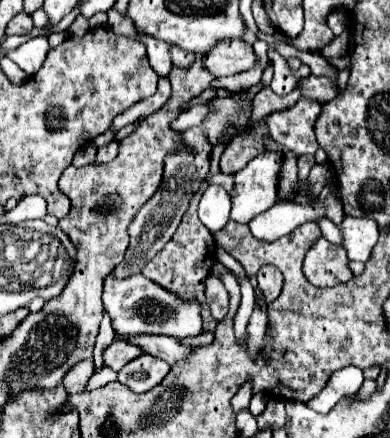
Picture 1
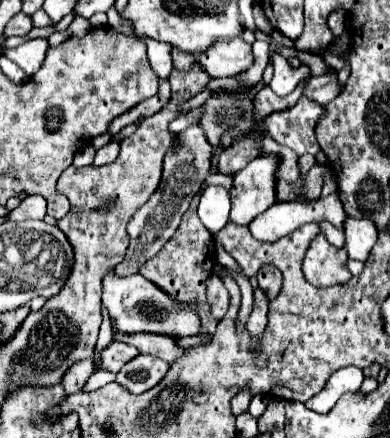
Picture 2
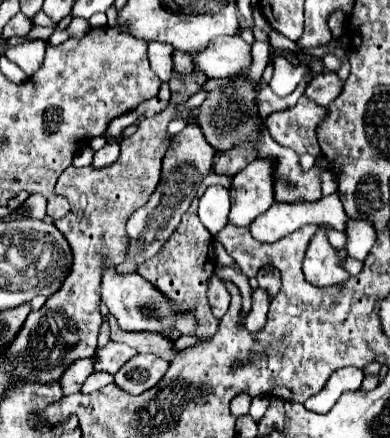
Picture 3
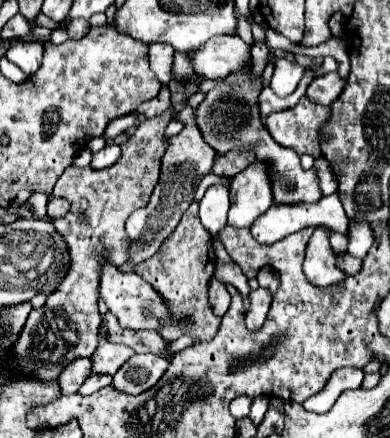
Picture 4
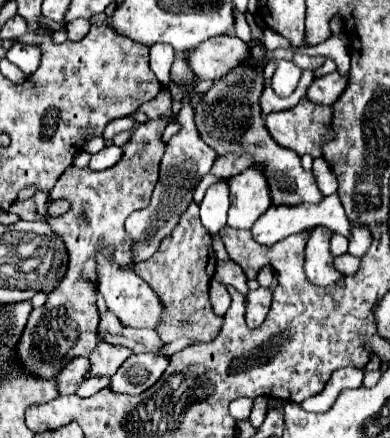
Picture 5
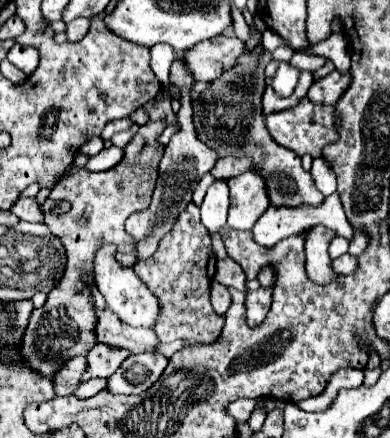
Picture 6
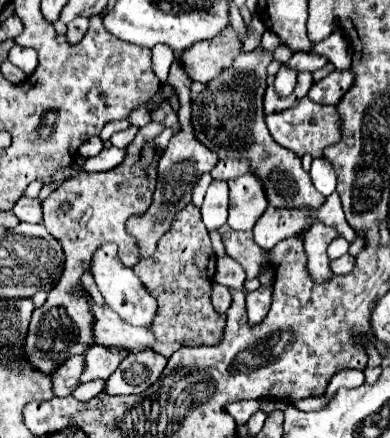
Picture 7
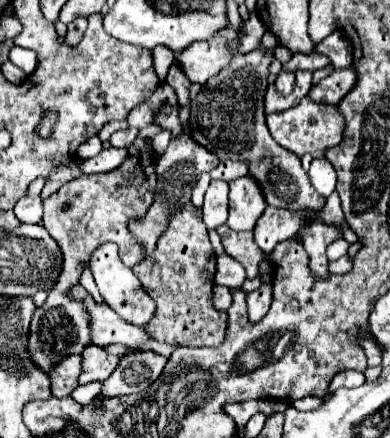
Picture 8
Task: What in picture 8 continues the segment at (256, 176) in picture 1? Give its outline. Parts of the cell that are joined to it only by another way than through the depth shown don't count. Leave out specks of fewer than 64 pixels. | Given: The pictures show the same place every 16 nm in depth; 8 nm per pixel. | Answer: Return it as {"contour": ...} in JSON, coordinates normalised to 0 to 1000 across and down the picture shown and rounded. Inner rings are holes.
{"contour":[[[631,397],[615,411],[595,411],[595,420],[590,420],[590,493],[585,493],[579,511],[595,525],[646,525],[682,470],[687,466],[677,466],[677,443],[667,438],[667,416],[651,402]]]}

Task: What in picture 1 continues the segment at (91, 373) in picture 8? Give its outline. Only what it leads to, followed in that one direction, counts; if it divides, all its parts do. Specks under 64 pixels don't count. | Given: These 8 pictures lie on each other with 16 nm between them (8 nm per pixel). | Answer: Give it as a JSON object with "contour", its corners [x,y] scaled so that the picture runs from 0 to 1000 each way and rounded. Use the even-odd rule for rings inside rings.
{"contour":[[[292,776],[277,799],[267,804],[267,831],[292,840],[292,845],[313,845],[313,836],[323,836],[333,822],[364,813],[364,795],[344,790],[344,785],[328,785],[318,776]]]}

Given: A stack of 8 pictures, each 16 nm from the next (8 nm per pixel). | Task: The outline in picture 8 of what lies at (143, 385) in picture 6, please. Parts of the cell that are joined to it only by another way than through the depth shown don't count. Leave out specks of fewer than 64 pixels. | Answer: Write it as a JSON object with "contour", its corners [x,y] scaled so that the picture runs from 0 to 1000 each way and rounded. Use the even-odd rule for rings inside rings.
{"contour":[[[338,804],[308,822],[303,840],[277,868],[267,868],[262,900],[308,904],[308,900],[354,900],[369,895],[421,845],[426,817],[400,804]]]}

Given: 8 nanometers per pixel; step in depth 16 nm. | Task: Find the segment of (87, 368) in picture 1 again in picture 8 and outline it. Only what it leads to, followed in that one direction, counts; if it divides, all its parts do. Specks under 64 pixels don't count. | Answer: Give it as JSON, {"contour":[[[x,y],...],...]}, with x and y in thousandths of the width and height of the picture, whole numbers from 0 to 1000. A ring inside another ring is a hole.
{"contour":[[[174,813],[123,854],[133,868],[133,900],[144,909],[185,900],[185,890],[200,881],[205,840],[210,840],[210,813]]]}

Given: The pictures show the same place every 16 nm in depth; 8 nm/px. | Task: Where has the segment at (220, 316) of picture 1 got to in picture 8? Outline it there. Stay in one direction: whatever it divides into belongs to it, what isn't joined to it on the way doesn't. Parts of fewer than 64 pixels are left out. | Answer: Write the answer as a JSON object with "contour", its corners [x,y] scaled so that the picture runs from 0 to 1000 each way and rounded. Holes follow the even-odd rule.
{"contour":[[[549,648],[549,667],[544,667],[544,689],[554,694],[559,712],[579,712],[590,703],[590,662],[579,653]]]}

